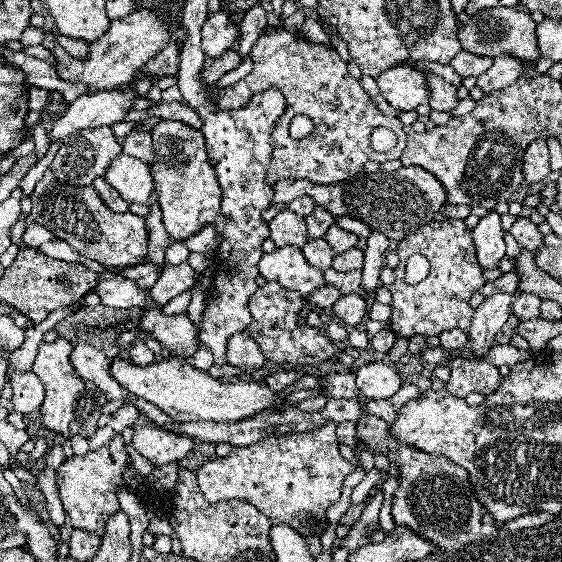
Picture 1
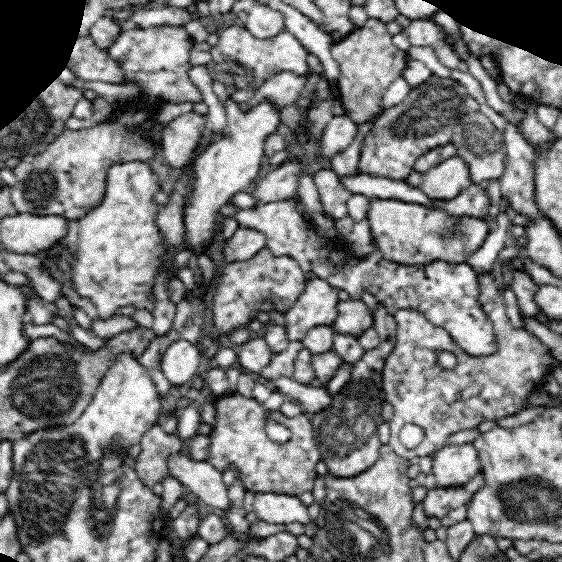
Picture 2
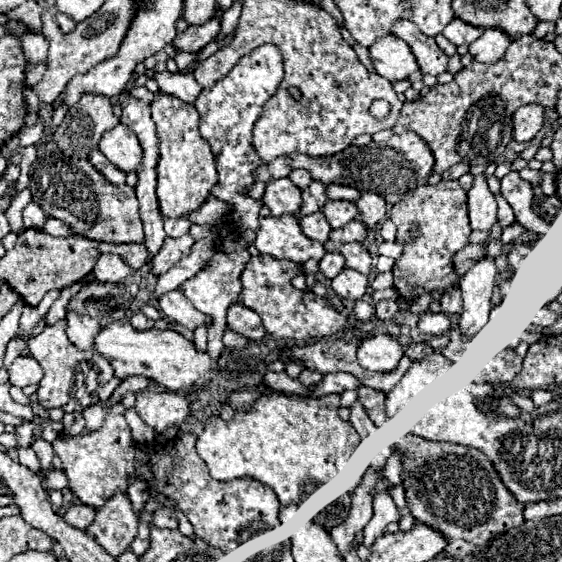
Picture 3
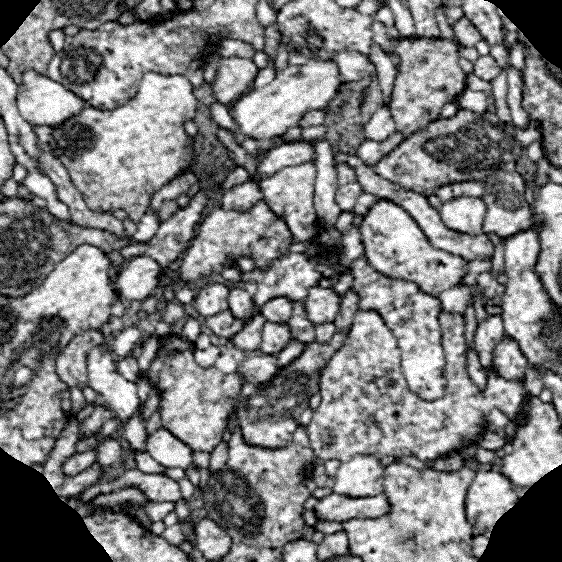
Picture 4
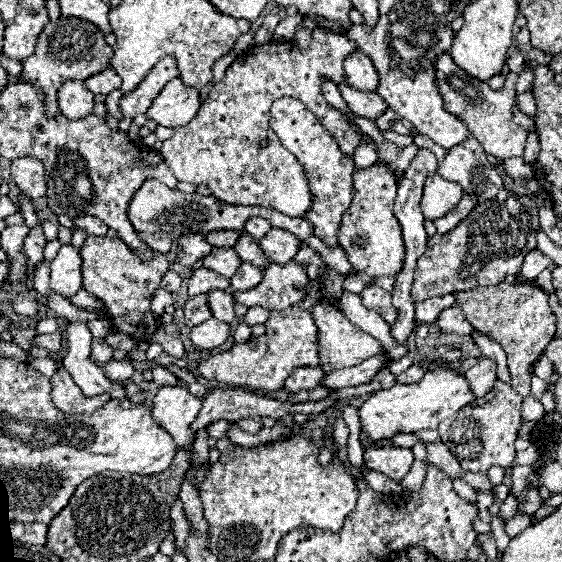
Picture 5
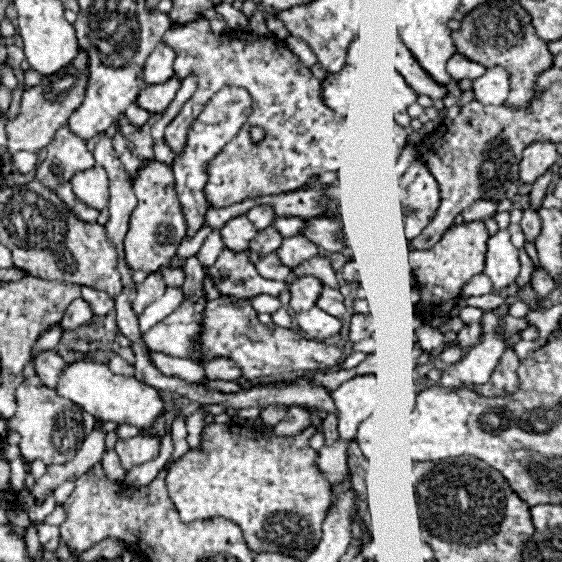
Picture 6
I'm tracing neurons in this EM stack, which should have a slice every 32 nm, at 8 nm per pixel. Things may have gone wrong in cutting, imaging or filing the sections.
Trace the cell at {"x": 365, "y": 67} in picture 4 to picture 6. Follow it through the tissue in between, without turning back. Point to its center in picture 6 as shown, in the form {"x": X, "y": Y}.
{"x": 49, "y": 365}

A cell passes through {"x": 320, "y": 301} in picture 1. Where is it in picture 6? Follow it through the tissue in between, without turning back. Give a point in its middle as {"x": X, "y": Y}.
{"x": 304, "y": 291}

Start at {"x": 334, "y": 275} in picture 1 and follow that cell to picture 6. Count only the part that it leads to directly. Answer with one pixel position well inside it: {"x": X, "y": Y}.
{"x": 332, "y": 300}

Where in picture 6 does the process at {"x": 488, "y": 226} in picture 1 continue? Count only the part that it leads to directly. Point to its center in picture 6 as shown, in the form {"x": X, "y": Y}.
{"x": 503, "y": 263}

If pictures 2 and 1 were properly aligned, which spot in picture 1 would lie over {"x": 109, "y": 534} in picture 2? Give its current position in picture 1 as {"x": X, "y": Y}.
{"x": 561, "y": 401}

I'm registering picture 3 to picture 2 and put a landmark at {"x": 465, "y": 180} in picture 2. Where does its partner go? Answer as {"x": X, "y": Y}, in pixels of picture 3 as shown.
{"x": 119, "y": 131}

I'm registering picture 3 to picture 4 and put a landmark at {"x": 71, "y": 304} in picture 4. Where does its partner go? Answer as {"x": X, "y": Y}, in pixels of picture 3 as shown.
{"x": 455, "y": 405}

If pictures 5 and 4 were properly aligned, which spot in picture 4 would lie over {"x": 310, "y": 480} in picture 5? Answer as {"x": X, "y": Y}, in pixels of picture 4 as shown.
{"x": 168, "y": 126}

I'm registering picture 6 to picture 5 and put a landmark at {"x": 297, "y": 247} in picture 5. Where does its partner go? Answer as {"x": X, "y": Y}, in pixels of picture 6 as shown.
{"x": 223, "y": 237}

